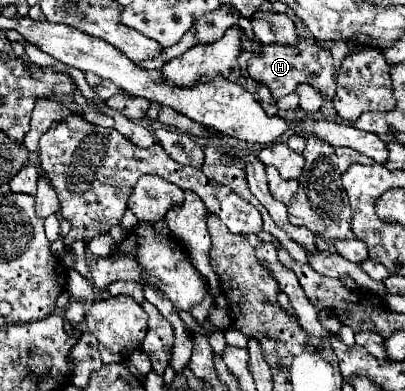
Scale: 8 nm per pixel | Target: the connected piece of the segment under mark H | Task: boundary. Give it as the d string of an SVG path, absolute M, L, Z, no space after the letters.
M299 38L295 44L263 44L259 54L253 54L247 62L247 72L255 82L265 82L273 94L273 98L287 96L295 92L299 84L313 86L323 96L321 114L327 120L333 120L337 116L333 108L335 98L335 64L329 48L319 46L319 40L315 38Z

